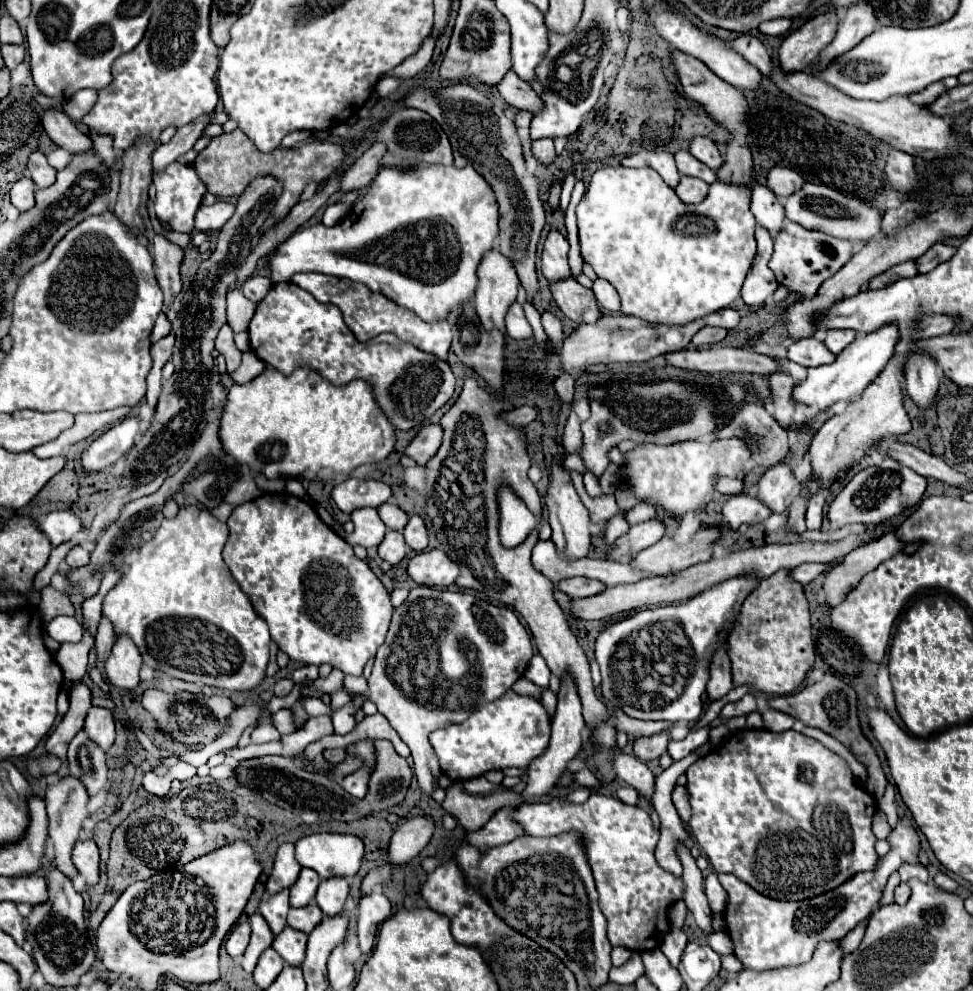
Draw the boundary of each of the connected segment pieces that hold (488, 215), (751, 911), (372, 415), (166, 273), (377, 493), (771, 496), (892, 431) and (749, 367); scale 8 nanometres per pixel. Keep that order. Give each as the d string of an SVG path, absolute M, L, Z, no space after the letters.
M419 165L419 167L409 167L409 169L399 169L399 167L381 167L377 177L373 179L373 183L369 185L367 193L353 205L349 217L345 217L339 225L333 227L325 227L325 225L309 225L309 227L301 227L297 229L285 243L281 243L269 257L267 257L267 265L271 269L271 283L281 283L281 281L291 281L291 277L295 273L307 273L307 271L315 271L315 273L325 273L325 275L333 275L333 277L349 277L351 281L359 281L365 283L371 291L383 293L385 297L389 297L391 301L395 301L401 307L407 307L411 311L415 311L421 319L425 321L437 321L437 319L445 319L451 309L455 305L461 305L465 301L469 301L475 295L475 287L477 287L477 265L483 257L485 251L493 249L495 237L499 235L499 205L495 199L495 193L491 189L491 185L473 169L473 167L445 167L445 165Z
M903 821L897 823L887 841L891 843L891 851L883 859L879 859L873 871L857 873L841 887L809 901L775 901L757 893L737 877L721 873L719 881L729 893L729 901L725 907L727 933L731 935L735 943L735 955L743 961L743 965L753 971L801 965L811 959L813 949L819 941L843 939L859 921L869 917L881 899L889 875L897 871L903 863L917 863L917 853L921 849L917 831Z
M265 367L255 379L243 385L233 385L227 393L225 413L219 431L223 449L239 463L273 477L303 477L331 481L337 473L351 473L365 463L383 461L395 447L395 427L387 421L383 409L375 401L373 387L355 379L347 385L333 385L309 367L297 367L291 375L283 375L273 367Z
M155 235L153 239L153 267L157 283L165 295L163 301L163 313L173 323L177 317L175 311L175 299L181 293L181 261L183 261L183 249L169 243L165 237Z
M347 479L333 489L333 501L343 513L359 507L379 507L391 497L391 487L373 479Z
M779 463L773 465L771 469L765 471L765 475L759 481L759 491L757 497L773 511L773 513L783 513L787 509L787 499L789 495L799 487L797 477L793 471Z
M893 355L879 377L871 385L867 385L861 399L849 403L843 415L835 415L825 421L823 427L813 435L809 455L817 481L809 483L811 493L815 493L819 487L831 485L837 475L849 471L855 465L855 457L865 455L883 437L899 437L911 431L911 421L901 405L901 381L897 377L903 371L903 361L905 355Z
M713 345L707 349L683 349L665 355L667 365L699 373L759 373L777 371L777 361L749 349Z

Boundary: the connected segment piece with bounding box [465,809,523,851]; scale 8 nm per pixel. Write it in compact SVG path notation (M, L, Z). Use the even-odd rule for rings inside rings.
M501 809L501 811L497 811L483 829L467 833L465 841L469 841L471 845L475 845L481 851L487 851L491 847L509 843L515 837L523 835L523 829L511 819L511 811L513 809Z

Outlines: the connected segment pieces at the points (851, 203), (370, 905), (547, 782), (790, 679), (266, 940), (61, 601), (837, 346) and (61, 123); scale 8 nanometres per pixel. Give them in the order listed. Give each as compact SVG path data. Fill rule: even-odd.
M805 183L799 191L795 191L793 195L789 195L785 199L785 213L787 213L789 221L799 223L805 229L823 231L823 233L829 233L831 237L847 239L853 243L867 243L867 241L879 237L883 231L881 229L881 219L883 219L881 209L871 207L859 199L845 197L843 193L839 193L837 189L831 189L827 185Z
M371 893L361 899L357 915L357 935L363 953L371 953L379 923L391 917L391 903L383 893Z
M565 673L561 677L561 687L559 687L559 693L557 693L557 711L553 715L553 729L551 729L553 733L551 733L549 747L541 757L531 761L529 771L527 771L529 779L527 779L527 787L525 787L523 795L547 795L555 787L555 783L557 783L559 775L565 771L567 763L581 749L583 729L585 729L585 719L581 715L581 699L579 699L579 693L577 693L577 685L575 685L575 679L569 673Z
M779 569L759 583L759 587L745 599L741 613L727 635L735 687L749 685L753 691L789 695L803 683L815 661L807 597L803 585L791 581L787 573L789 571ZM751 623L757 625L755 633L749 631Z
M259 913L251 915L249 923L251 923L253 933L251 933L249 947L247 947L247 951L243 953L241 967L243 967L247 973L253 973L253 969L255 969L255 965L257 965L259 955L261 955L265 949L269 949L269 947L271 947L273 933L271 933L271 929L269 929L267 921L265 921L265 919L263 919Z
M47 585L41 591L41 603L39 603L39 611L43 615L43 623L47 625L51 621L51 617L57 615L73 615L73 605L69 601L69 597L65 593L57 593L51 585Z
M833 329L833 331L829 331L827 335L825 335L825 345L827 345L827 349L831 351L831 353L839 353L839 351L843 351L853 339L855 339L855 331L851 331L851 329L845 329L845 331L837 331L837 329Z
M45 109L41 115L41 125L53 143L69 149L71 153L83 153L85 149L91 149L91 139L83 135L61 109Z

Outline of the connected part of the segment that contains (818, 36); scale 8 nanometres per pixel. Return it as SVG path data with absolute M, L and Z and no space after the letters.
M825 13L803 27L793 31L779 47L779 67L783 73L807 71L809 65L817 59L819 51L831 43L837 31L837 15Z

